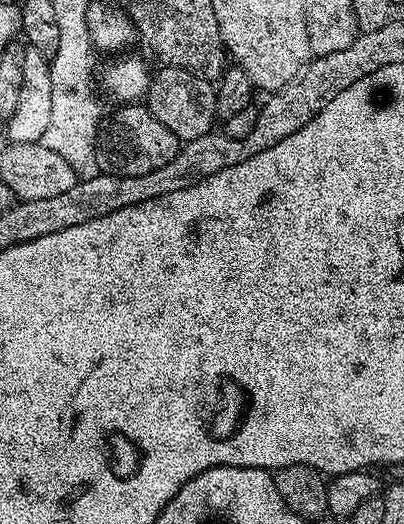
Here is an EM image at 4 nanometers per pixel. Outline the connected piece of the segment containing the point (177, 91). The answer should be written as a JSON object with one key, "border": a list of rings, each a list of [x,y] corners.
{"border":[[[161,65],[160,71],[151,75],[146,95],[148,111],[166,124],[170,132],[179,138],[181,143],[198,140],[198,136],[213,133],[212,118],[217,117],[216,112],[216,86],[211,81],[186,68]]]}

